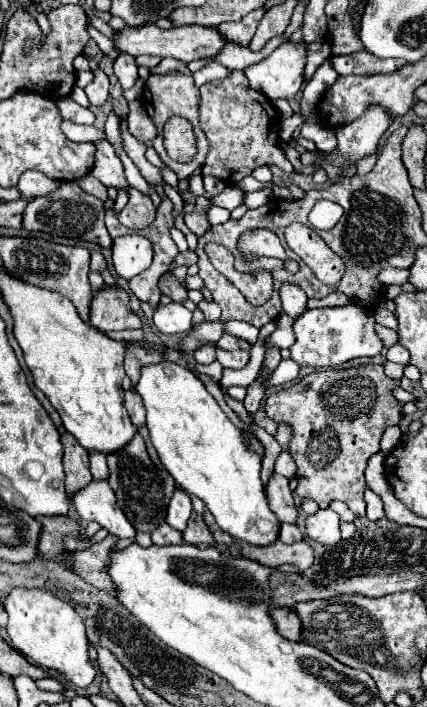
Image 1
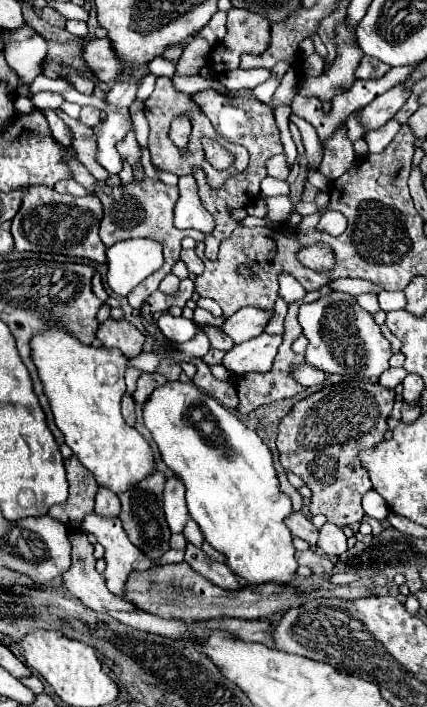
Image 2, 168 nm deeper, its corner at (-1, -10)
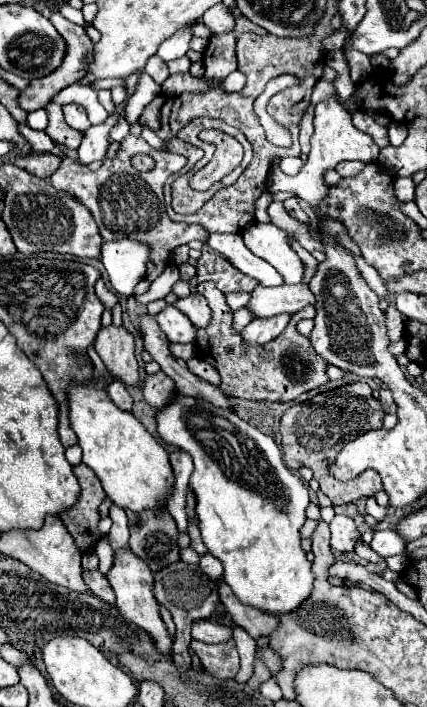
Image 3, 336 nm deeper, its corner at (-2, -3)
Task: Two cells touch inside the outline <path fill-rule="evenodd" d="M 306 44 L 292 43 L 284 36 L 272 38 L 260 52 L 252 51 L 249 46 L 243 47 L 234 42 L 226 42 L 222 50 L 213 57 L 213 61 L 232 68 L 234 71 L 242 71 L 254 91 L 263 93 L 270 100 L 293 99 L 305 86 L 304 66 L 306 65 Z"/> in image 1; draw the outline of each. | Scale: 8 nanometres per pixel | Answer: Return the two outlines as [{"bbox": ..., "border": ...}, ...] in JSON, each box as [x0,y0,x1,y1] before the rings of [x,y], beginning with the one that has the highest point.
[{"bbox":[213,36,284,71],"border":[[[284,36],[272,38],[265,45],[265,49],[260,52],[252,51],[249,46],[243,47],[234,42],[226,42],[216,57],[213,57],[213,61],[217,61],[224,67],[232,68],[234,71],[243,71],[246,66],[254,65],[254,63],[260,62],[261,59],[270,55],[276,47],[284,42],[284,39]]]},{"bbox":[242,39,306,100],"border":[[[288,39],[270,55],[242,71],[254,91],[270,100],[293,99],[305,86],[306,44],[292,43]]]}]

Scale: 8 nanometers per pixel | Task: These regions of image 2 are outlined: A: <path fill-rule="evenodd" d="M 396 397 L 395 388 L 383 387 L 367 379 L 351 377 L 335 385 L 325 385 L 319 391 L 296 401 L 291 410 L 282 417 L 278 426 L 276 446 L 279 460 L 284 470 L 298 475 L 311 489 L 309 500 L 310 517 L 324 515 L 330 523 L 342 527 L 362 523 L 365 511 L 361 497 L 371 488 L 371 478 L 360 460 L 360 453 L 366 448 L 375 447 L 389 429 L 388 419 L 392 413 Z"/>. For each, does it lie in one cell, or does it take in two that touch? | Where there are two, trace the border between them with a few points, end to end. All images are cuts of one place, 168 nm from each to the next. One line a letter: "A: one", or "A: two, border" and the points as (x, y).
A: one

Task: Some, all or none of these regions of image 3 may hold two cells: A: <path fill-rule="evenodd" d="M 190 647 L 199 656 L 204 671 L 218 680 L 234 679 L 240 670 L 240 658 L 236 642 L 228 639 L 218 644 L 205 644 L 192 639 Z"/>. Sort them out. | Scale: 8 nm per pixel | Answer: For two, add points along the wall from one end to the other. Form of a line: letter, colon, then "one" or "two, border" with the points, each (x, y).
A: one

